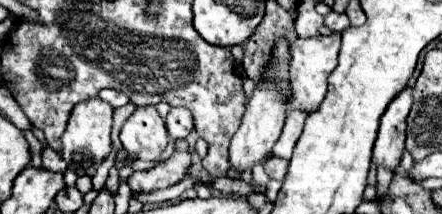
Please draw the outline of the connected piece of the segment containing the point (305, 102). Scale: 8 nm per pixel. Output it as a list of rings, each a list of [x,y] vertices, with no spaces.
[[[331,32],[329,36],[311,36],[311,38],[297,38],[291,44],[291,86],[293,86],[293,108],[301,112],[315,112],[321,106],[321,100],[327,92],[327,76],[337,66],[341,34]]]

